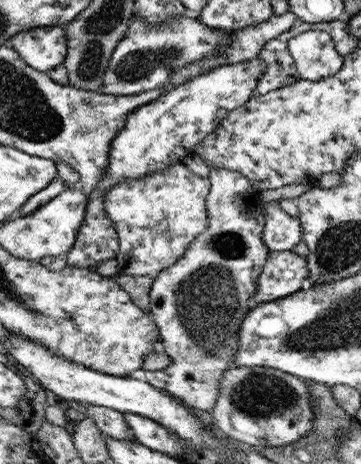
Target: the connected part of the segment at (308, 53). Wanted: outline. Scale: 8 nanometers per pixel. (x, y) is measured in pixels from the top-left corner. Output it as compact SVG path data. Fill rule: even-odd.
M315 30L293 38L288 45L299 71L298 79L321 81L340 71L344 56L329 33Z

